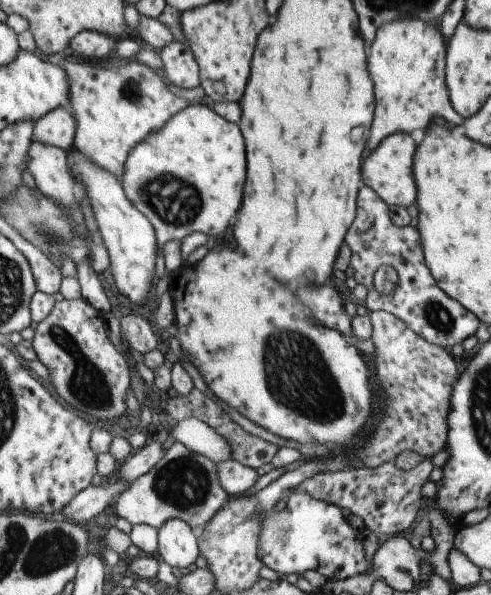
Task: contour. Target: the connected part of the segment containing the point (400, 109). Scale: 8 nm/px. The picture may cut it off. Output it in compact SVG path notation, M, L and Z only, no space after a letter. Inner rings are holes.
M412 16L382 25L370 45L366 69L374 85L374 119L366 149L372 151L390 133L426 131L434 117L442 117L446 125L464 121L448 99L444 77L445 41L436 25L424 25Z

